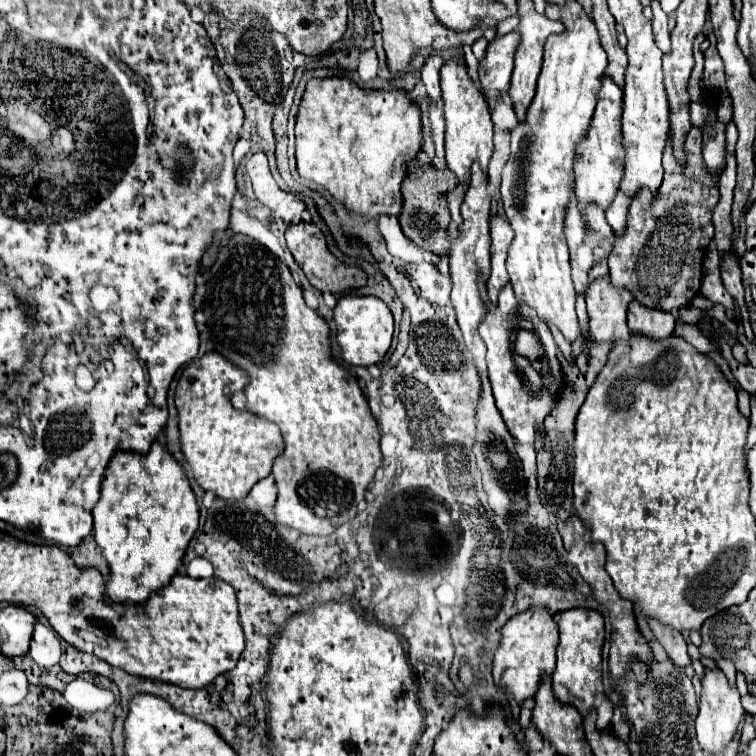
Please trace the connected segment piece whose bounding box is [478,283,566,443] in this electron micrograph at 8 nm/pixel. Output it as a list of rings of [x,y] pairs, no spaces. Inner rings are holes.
[[[510,283],[504,287],[504,291],[500,291],[498,297],[498,305],[492,307],[490,303],[486,305],[488,313],[484,317],[484,321],[480,323],[478,331],[482,341],[486,343],[488,349],[488,377],[492,383],[492,393],[496,399],[496,407],[508,427],[508,431],[518,439],[518,443],[534,443],[536,437],[544,437],[544,419],[550,415],[550,411],[556,407],[558,403],[558,395],[566,385],[566,373],[564,373],[564,365],[558,359],[558,345],[552,339],[550,329],[540,323],[532,311],[528,311],[526,307],[520,307],[512,295],[512,287]],[[500,309],[510,309],[506,315],[500,315]]]

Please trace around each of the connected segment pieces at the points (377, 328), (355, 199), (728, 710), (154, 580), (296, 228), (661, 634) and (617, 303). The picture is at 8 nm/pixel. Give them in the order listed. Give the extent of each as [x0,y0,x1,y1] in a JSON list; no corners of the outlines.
[[334,297,394,367],[296,79,422,221],[696,669,746,755],[92,441,200,605],[286,223,366,295],[648,623,690,667],[586,275,634,343]]

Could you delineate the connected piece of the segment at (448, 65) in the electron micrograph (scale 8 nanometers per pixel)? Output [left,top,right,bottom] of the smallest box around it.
[440,59,494,217]

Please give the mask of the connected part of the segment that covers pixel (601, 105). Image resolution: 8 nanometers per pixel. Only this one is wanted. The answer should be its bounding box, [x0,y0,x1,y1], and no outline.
[576,79,624,215]

